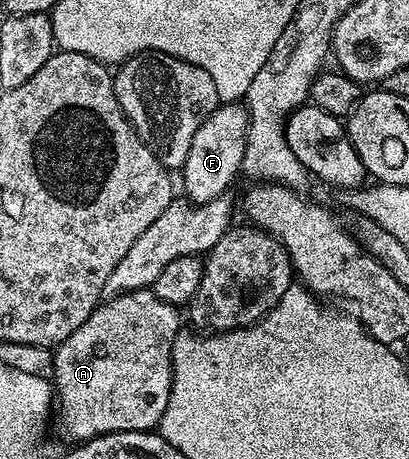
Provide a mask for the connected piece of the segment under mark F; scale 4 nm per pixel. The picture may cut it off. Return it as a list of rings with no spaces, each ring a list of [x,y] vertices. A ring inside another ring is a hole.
[[[221,103],[217,110],[195,131],[195,139],[191,139],[191,151],[187,151],[187,159],[183,166],[185,173],[185,193],[193,205],[202,205],[222,196],[225,189],[237,173],[242,172],[243,151],[249,130],[249,113],[241,103]]]

